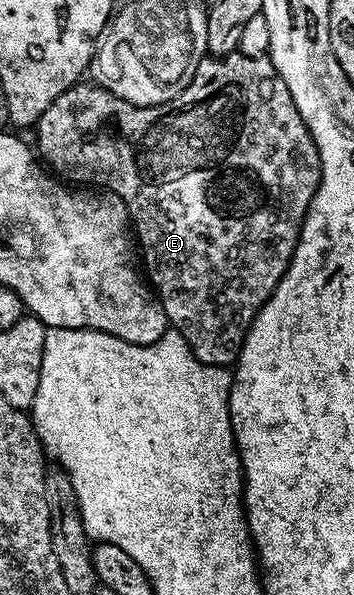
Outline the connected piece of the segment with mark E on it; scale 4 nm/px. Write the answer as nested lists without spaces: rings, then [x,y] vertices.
[[[238,50],[230,52],[227,56],[208,55],[197,66],[193,82],[189,82],[189,86],[185,86],[185,90],[181,90],[177,98],[157,108],[142,108],[130,104],[97,83],[80,82],[62,92],[41,113],[37,131],[39,131],[38,155],[52,173],[60,177],[68,176],[63,178],[68,181],[76,180],[79,183],[76,185],[79,186],[96,184],[99,190],[106,190],[110,195],[120,196],[123,199],[130,223],[133,225],[134,239],[141,249],[141,264],[145,269],[146,279],[155,295],[159,297],[159,304],[165,310],[168,325],[185,337],[193,354],[203,364],[234,365],[239,358],[239,351],[245,342],[247,332],[251,329],[251,323],[255,321],[256,314],[273,294],[277,282],[281,282],[293,258],[295,248],[299,245],[303,219],[313,202],[313,194],[319,189],[321,178],[321,162],[317,146],[301,114],[297,114],[297,106],[293,102],[293,94],[289,94],[289,86],[285,86],[271,59],[267,56],[246,56]]]

